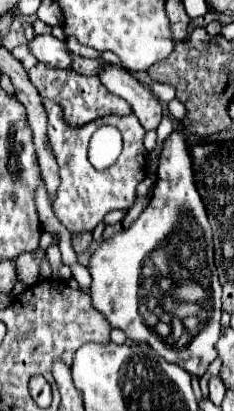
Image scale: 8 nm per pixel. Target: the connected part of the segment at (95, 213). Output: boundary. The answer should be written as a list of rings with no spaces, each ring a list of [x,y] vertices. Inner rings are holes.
[[[43,99],[43,103],[47,109],[47,117],[49,117],[49,143],[57,157],[59,175],[61,175],[61,185],[59,185],[57,197],[53,201],[53,211],[57,215],[57,219],[73,235],[77,235],[77,233],[93,231],[103,221],[103,217],[113,209],[129,211],[137,197],[137,185],[145,179],[145,169],[147,169],[147,151],[143,147],[145,129],[139,123],[139,119],[135,115],[131,115],[131,117],[109,115],[109,117],[101,117],[97,121],[91,121],[91,123],[83,125],[81,129],[71,129],[71,127],[67,127],[59,105],[55,105],[53,101],[47,101],[47,99]],[[101,125],[119,127],[119,131],[123,135],[123,153],[119,155],[117,163],[113,163],[111,167],[107,167],[103,171],[97,171],[87,157],[87,147],[89,147],[91,135]]]

